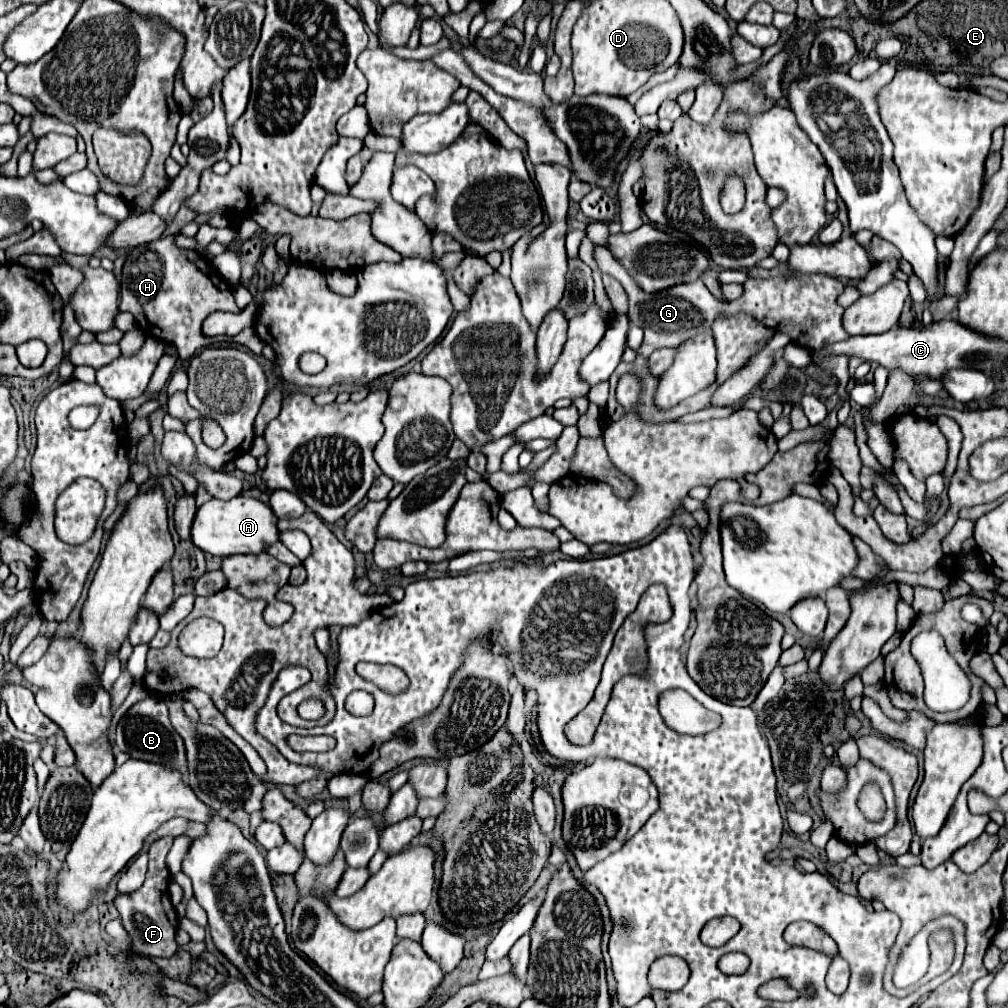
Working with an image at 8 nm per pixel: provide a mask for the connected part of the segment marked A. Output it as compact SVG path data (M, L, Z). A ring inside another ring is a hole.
M238 495L236 499L230 501L210 499L198 509L192 525L192 543L200 547L204 553L218 557L228 557L238 553L258 555L278 541L280 541L280 531L276 527L276 515L270 509L270 505L246 495Z

